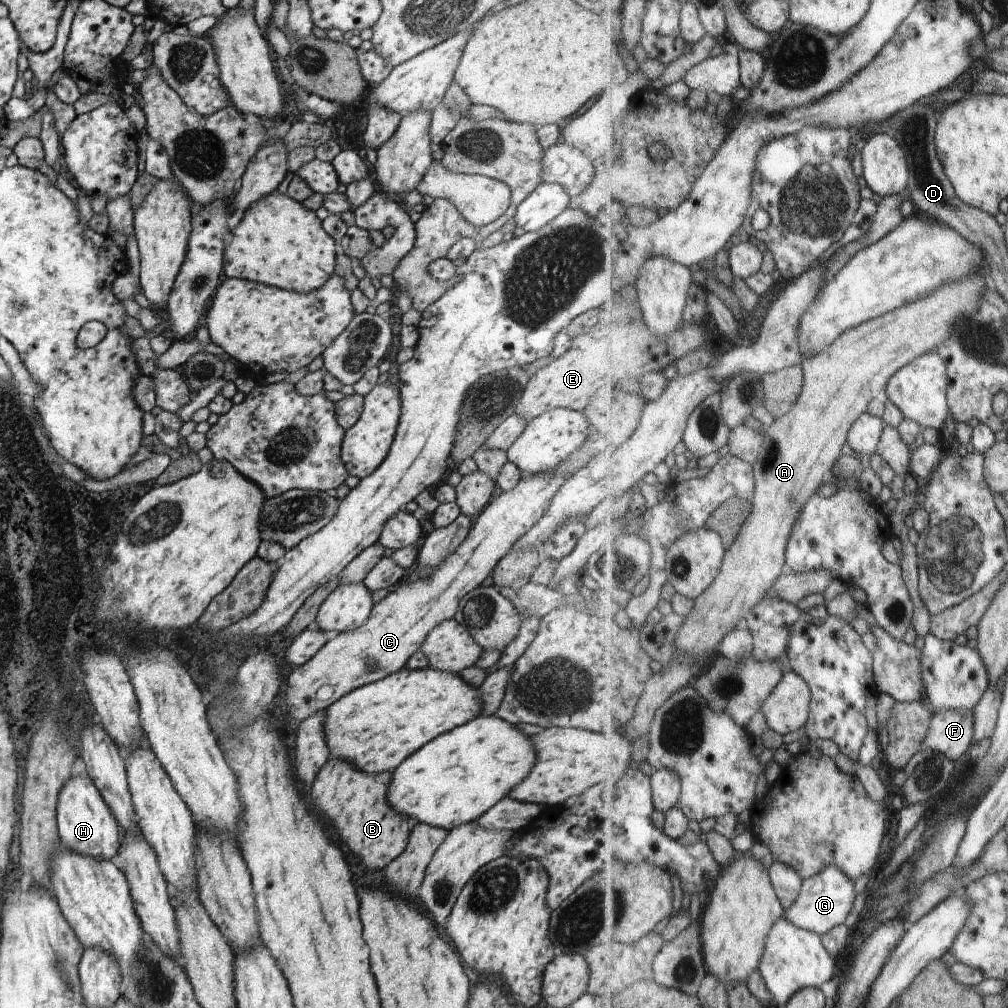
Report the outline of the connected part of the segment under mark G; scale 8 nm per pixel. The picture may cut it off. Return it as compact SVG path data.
M834 864L822 870L822 873L806 879L800 900L794 904L794 908L790 908L786 915L800 928L808 928L824 935L837 926L843 925L844 922L848 922L854 910L856 898L858 898L856 880L842 866Z

